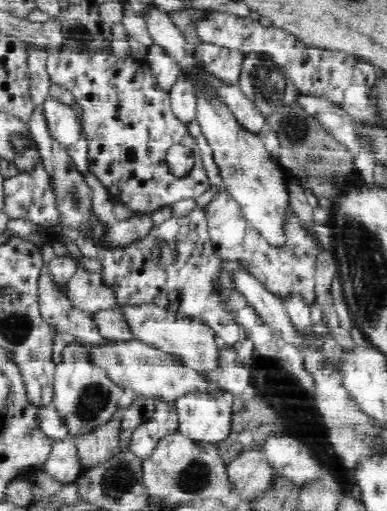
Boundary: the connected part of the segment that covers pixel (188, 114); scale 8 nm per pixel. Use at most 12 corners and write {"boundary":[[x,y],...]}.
{"boundary":[[180,76],[169,90],[175,119],[188,129],[197,117],[195,92]]}

